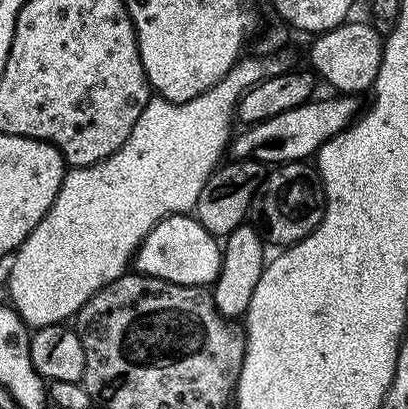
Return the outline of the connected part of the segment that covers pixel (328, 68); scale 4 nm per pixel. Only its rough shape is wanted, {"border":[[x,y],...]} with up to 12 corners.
{"border":[[347,20],[310,45],[310,65],[342,95],[374,84],[384,37]]}

